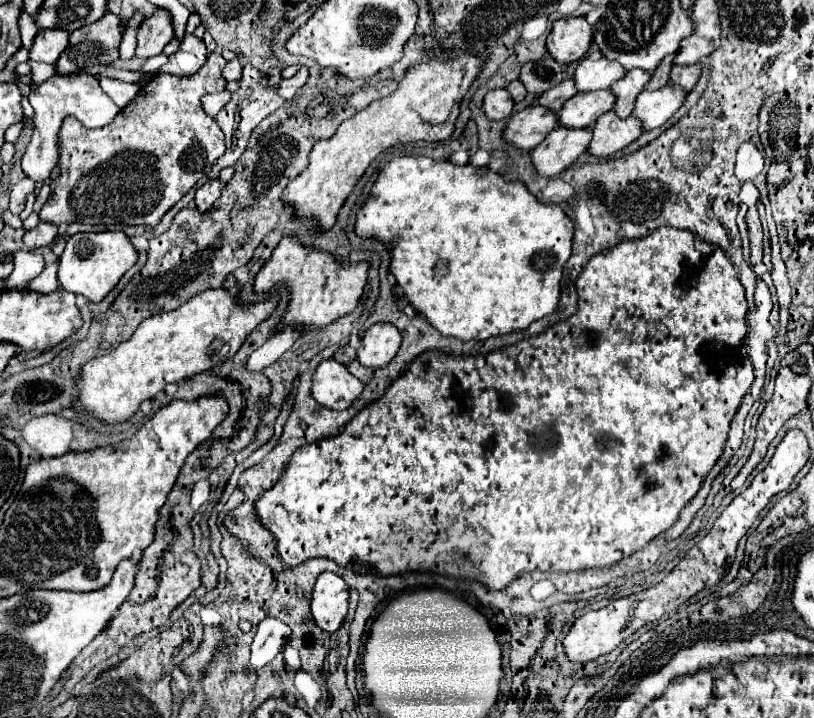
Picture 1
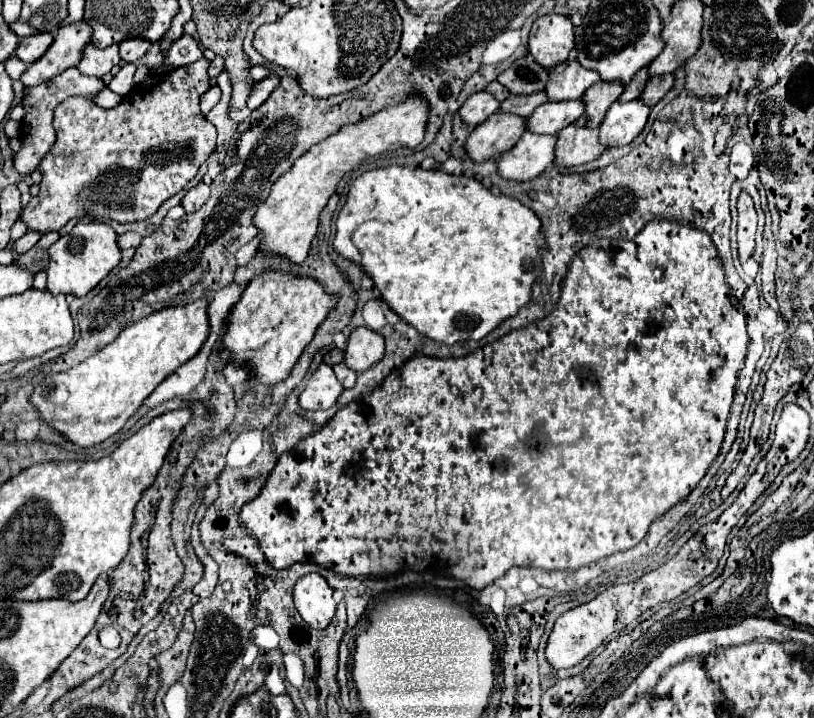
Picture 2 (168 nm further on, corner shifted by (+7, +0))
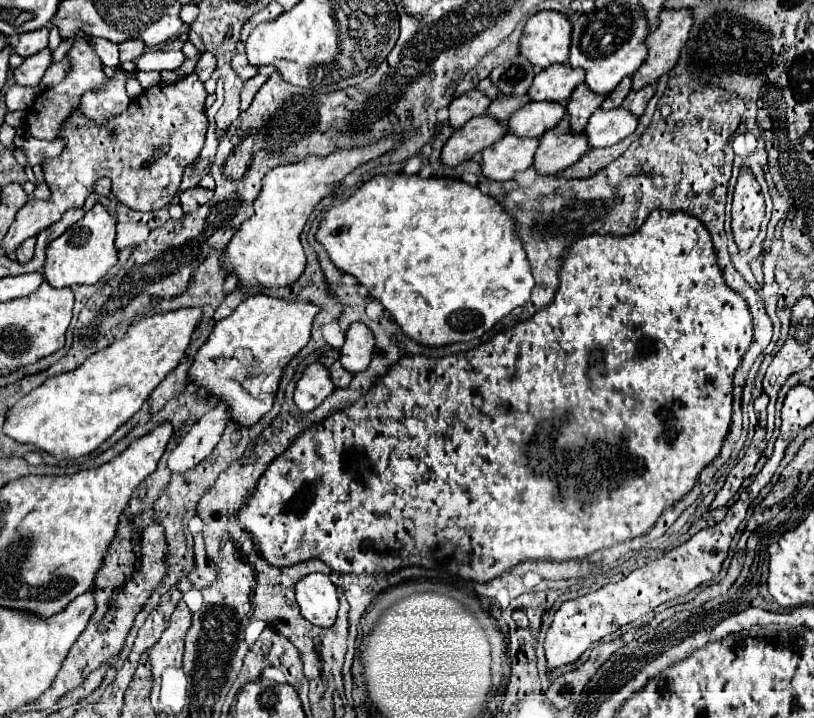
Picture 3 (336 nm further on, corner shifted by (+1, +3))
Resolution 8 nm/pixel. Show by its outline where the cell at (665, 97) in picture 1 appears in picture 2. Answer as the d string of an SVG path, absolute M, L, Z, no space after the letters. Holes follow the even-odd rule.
M639 99L629 103L613 103L601 125L599 125L599 141L605 147L623 147L631 143L645 127L651 107L643 105Z

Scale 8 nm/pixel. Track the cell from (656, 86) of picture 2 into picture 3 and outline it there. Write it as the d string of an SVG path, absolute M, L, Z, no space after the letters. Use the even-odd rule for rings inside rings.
M645 86L645 88L641 88L641 90L631 92L629 98L623 100L623 106L629 108L633 114L641 116L641 114L645 112L645 108L647 108L647 102L653 98L653 94L655 94L655 88L653 88L653 86Z

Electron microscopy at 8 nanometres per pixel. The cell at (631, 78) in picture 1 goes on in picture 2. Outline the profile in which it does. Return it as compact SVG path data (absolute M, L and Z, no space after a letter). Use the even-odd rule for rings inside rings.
M599 81L583 93L581 101L585 103L587 127L599 127L599 123L605 117L605 111L611 107L611 103L617 101L621 91L623 91L623 85L619 81L615 81L615 83Z

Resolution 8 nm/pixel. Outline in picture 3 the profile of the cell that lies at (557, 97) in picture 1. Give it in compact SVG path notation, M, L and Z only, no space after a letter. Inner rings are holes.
M501 94L491 102L487 114L497 118L499 122L505 122L527 102L531 102L531 96L527 96L527 94L525 96L505 96L505 94Z

